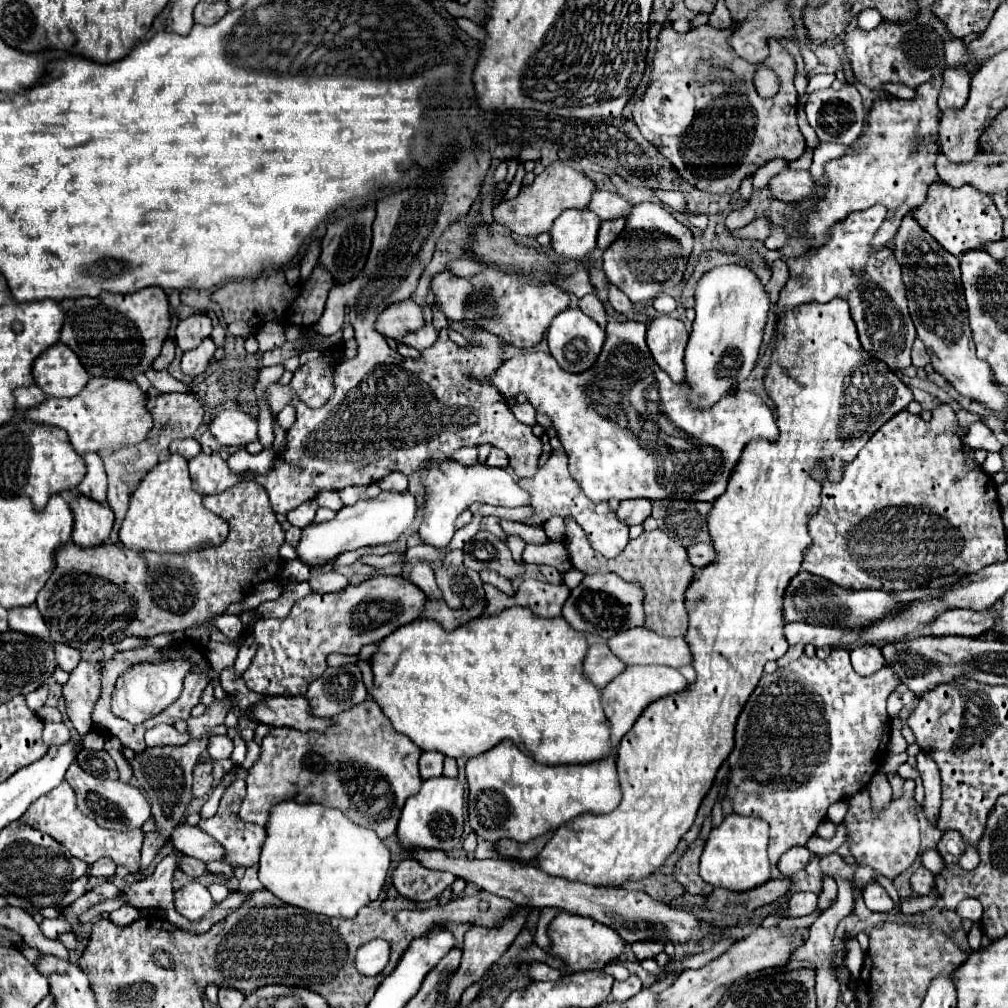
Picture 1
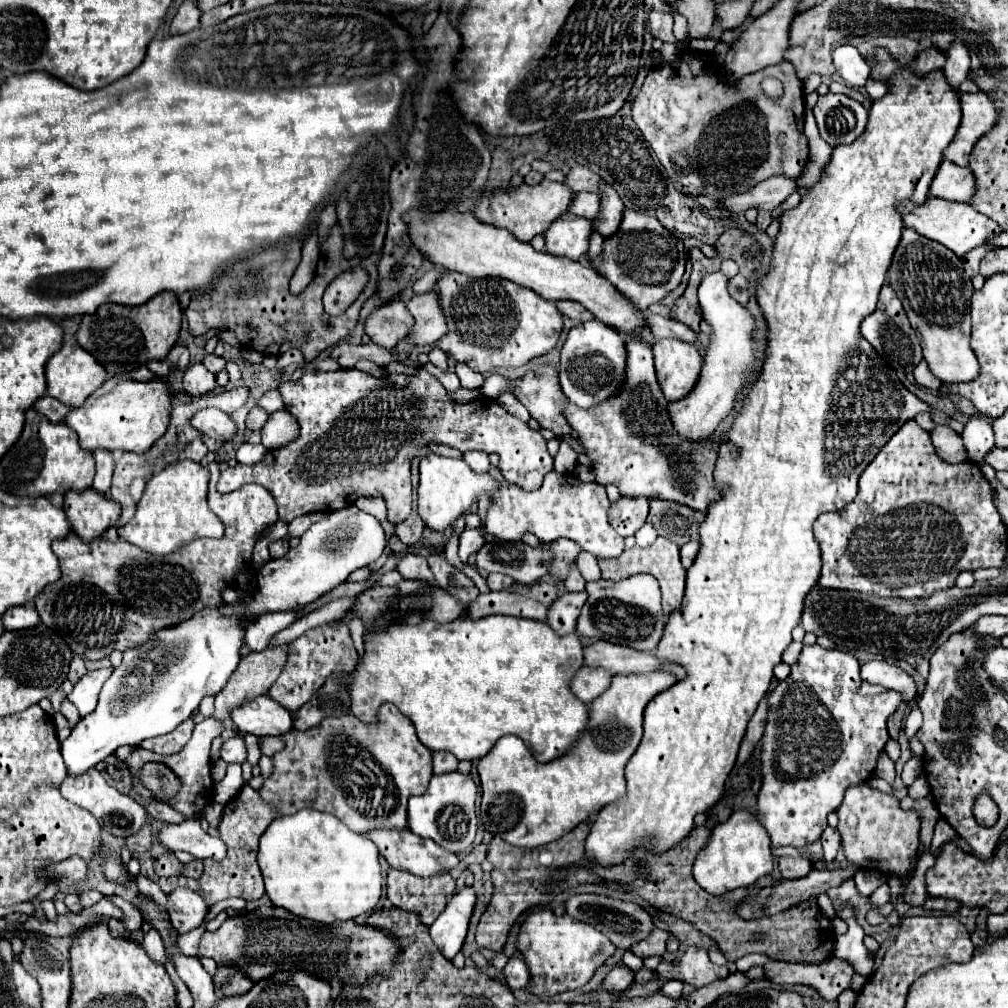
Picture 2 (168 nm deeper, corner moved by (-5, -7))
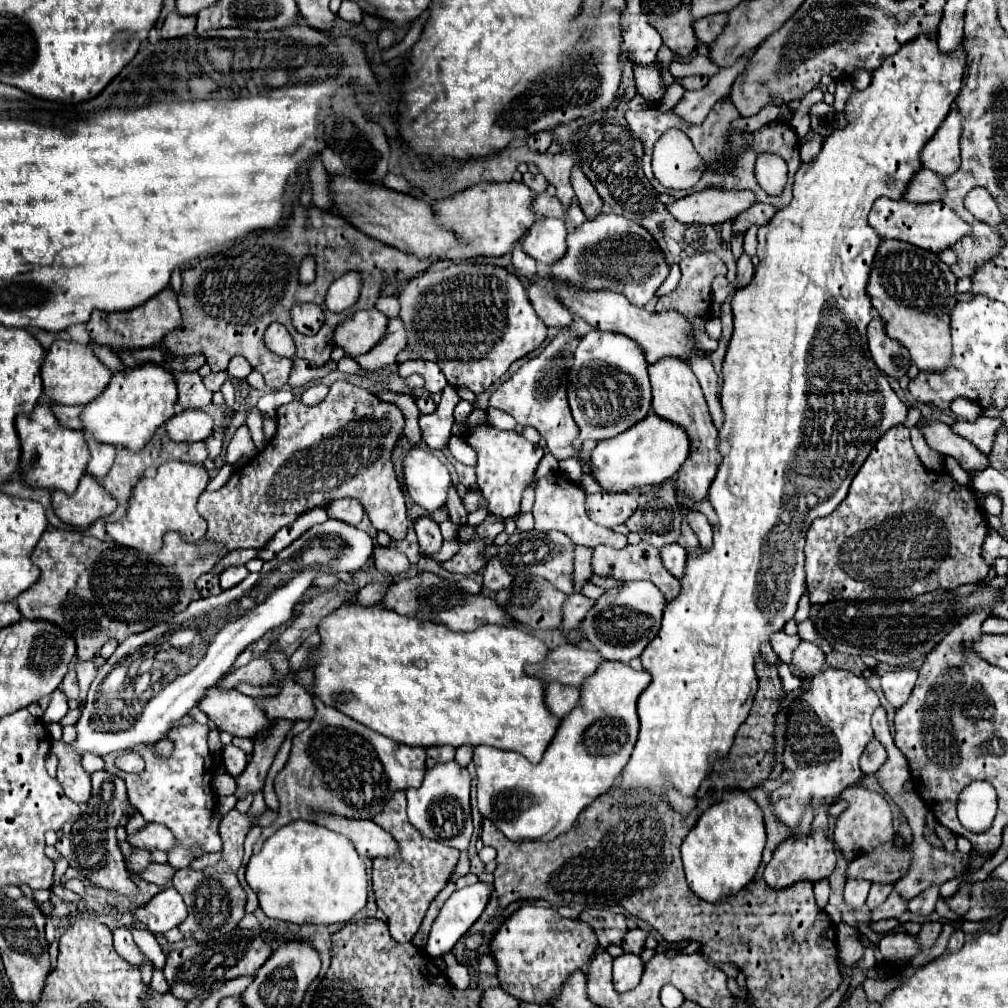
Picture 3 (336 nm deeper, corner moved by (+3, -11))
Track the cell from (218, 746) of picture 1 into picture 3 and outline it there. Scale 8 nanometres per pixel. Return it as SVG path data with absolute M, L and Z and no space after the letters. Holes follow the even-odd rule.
M230 744L230 746L224 746L222 758L224 758L226 772L228 772L230 776L234 776L234 778L238 778L238 776L244 772L246 764L248 764L248 758L246 758L244 750L240 750L240 748L232 746L232 744Z

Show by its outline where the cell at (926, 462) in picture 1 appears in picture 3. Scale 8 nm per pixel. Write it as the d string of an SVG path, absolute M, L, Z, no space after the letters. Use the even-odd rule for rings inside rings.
M902 424L890 428L876 444L874 450L870 450L868 458L864 460L864 464L860 466L858 474L854 476L854 482L850 484L848 496L844 498L842 506L838 506L838 510L834 510L834 514L824 516L824 518L816 518L806 534L806 584L808 584L808 594L810 594L810 602L812 604L826 604L832 600L872 600L872 598L884 598L884 596L894 596L900 592L912 592L912 594L924 594L924 592L932 592L932 590L954 590L962 584L980 584L986 576L988 576L988 564L984 562L984 558L980 556L980 548L984 544L984 538L988 534L988 524L984 514L980 512L980 506L974 498L974 494L960 486L950 474L946 472L930 472L924 468L924 464L920 462L918 454L914 452L912 444L910 444L910 432L908 428L904 428Z

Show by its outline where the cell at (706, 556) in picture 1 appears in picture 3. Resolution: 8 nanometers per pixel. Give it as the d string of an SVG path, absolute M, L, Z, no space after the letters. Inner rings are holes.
M668 544L664 548L658 550L660 552L660 558L662 558L662 564L666 566L666 570L676 576L676 578L682 578L684 574L684 568L686 568L686 550L682 550L682 546L678 544Z

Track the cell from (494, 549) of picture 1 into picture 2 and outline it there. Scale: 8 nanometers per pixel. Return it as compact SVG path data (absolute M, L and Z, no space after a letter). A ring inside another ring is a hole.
M484 542L476 552L476 570L478 572L502 572L514 582L530 584L546 576L546 562L550 554L546 548L530 548L524 542ZM544 562L544 564L542 564Z

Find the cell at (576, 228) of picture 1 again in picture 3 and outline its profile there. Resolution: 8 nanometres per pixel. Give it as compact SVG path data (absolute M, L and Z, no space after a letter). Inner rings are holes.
M538 218L522 238L522 250L542 266L552 266L566 254L566 224L558 218Z

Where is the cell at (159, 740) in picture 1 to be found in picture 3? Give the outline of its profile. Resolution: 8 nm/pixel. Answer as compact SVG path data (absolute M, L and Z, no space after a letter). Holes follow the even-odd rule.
M188 724L188 726L178 726L166 734L168 740L174 742L174 750L170 756L162 758L156 754L154 744L150 746L134 746L132 752L138 752L146 768L140 774L126 774L114 766L116 752L104 756L104 770L122 778L126 782L128 798L130 802L138 808L138 812L144 816L146 822L158 822L166 828L172 830L176 838L174 850L168 852L168 864L174 868L186 868L194 860L192 848L200 846L204 852L220 852L222 850L222 840L220 834L212 830L212 812L216 804L216 794L212 790L212 776L214 776L214 764L212 764L212 754L206 744L208 736L208 726L206 724Z

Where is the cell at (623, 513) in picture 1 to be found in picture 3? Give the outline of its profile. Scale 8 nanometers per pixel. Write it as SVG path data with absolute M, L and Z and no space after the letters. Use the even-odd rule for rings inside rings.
M596 492L586 494L586 510L596 524L606 528L624 524L636 510L636 494L610 494L610 492Z

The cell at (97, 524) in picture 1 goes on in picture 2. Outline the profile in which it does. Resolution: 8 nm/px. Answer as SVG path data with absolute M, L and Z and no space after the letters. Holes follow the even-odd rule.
M92 488L86 492L66 492L64 512L82 542L102 538L104 532L120 518L118 502L98 494Z

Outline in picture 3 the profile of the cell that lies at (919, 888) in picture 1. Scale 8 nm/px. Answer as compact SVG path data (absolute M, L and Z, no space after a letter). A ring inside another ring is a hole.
M892 890L890 898L882 906L870 912L870 920L876 922L876 920L886 920L886 918L898 918L902 912L906 912L906 902L898 896L896 890Z

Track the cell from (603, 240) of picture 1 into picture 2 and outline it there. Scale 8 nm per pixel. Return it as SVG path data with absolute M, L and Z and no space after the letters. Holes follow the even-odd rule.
M602 184L602 210L600 214L594 218L594 230L600 232L604 238L610 238L610 234L616 234L622 214L624 214L624 204L618 198L618 194L614 194L614 188Z

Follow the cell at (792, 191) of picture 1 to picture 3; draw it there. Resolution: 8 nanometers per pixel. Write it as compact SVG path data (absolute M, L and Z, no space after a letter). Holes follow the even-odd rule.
M700 190L666 206L682 224L720 224L754 206L750 190Z

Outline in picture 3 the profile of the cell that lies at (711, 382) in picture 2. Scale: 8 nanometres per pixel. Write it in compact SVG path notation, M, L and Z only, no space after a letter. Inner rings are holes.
M650 412L648 418L644 418L630 430L610 440L596 442L590 454L590 466L594 480L602 486L602 490L616 494L618 492L630 494L644 486L656 486L670 480L680 470L688 454L690 454L690 440L686 432L680 426L666 422L654 412Z

